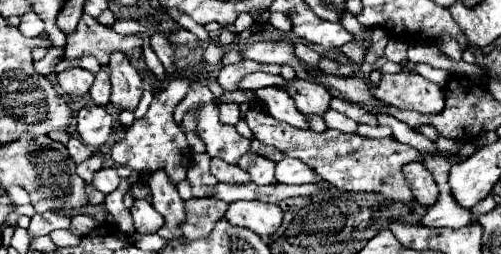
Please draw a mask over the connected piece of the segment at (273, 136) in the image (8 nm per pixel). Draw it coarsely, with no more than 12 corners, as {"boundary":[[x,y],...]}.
{"boundary":[[265,109],[253,137],[301,159],[333,187],[415,205],[403,177],[423,163],[393,137],[295,129]]}

